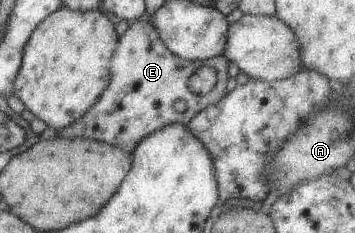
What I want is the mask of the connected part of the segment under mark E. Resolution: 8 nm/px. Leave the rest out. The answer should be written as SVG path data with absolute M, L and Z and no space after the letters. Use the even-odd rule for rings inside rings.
M149 18L135 20L120 35L115 57L111 59L110 88L81 121L59 130L58 136L95 139L121 147L127 153L134 153L145 137L173 123L188 125L207 105L214 105L226 95L227 68L228 63L223 56L196 61L178 57L165 45L162 37L159 37ZM203 65L215 71L217 81L207 95L197 95L193 93L190 81Z

